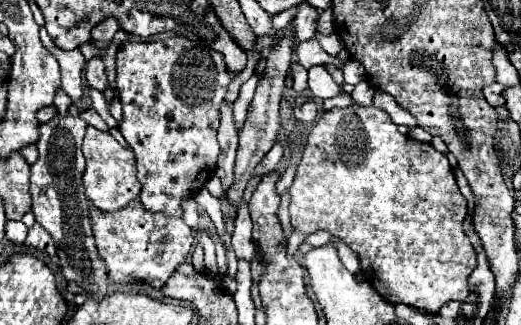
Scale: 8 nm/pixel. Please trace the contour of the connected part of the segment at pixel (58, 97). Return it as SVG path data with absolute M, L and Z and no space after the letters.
M61 89L57 91L54 97L54 106L62 116L68 115L68 108L72 104L71 98Z

